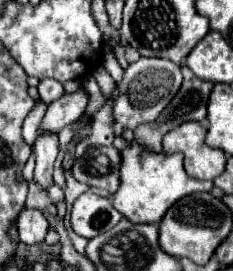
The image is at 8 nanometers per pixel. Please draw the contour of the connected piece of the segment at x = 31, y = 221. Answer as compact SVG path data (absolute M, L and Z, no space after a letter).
M24 210L18 216L20 242L24 242L28 246L44 242L46 232L48 232L48 220L40 210Z

